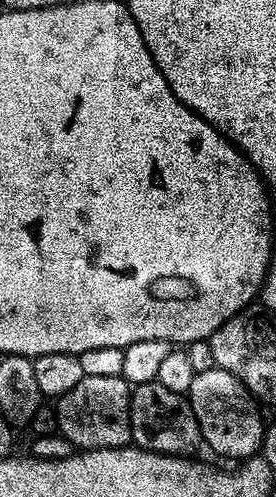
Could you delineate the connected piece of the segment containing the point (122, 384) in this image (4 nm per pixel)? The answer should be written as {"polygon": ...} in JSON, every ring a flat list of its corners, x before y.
{"polygon":[[85,375,82,382,78,382,70,394,59,397,55,405,54,421,60,427,57,428,59,435,67,438,76,450,129,447,132,444,132,393,123,376,94,378]]}

